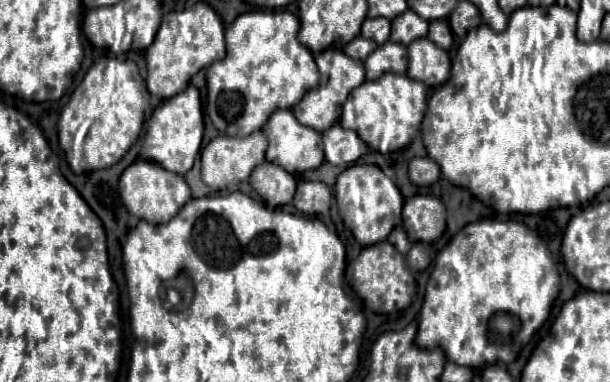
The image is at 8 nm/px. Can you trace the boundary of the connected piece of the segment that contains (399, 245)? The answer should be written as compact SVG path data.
M394 228L394 230L390 232L390 236L388 236L388 242L394 244L396 250L402 252L402 254L406 254L406 252L410 250L410 242L408 242L408 238L406 238L404 228Z

